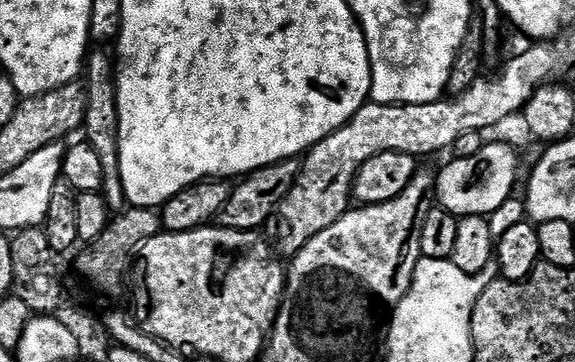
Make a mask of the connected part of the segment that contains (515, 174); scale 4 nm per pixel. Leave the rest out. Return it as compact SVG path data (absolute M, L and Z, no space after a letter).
M485 143L484 149L477 156L462 156L453 159L453 164L448 164L444 169L439 169L436 177L435 199L439 207L446 212L451 212L457 218L466 216L491 217L491 212L496 212L512 196L512 191L516 188L516 179L520 176L520 160L516 157L516 152L508 144Z

